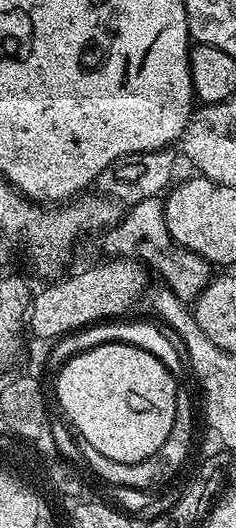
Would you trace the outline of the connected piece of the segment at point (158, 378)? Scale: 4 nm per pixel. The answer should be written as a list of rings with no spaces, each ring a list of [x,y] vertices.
[[[125,341],[103,342],[100,346],[75,354],[58,371],[54,388],[54,396],[62,397],[64,402],[60,411],[68,410],[72,421],[80,426],[79,437],[111,460],[122,461],[123,464],[134,464],[153,456],[170,435],[175,418],[178,383],[172,379],[171,372],[150,351],[143,350],[142,347],[143,345]]]

